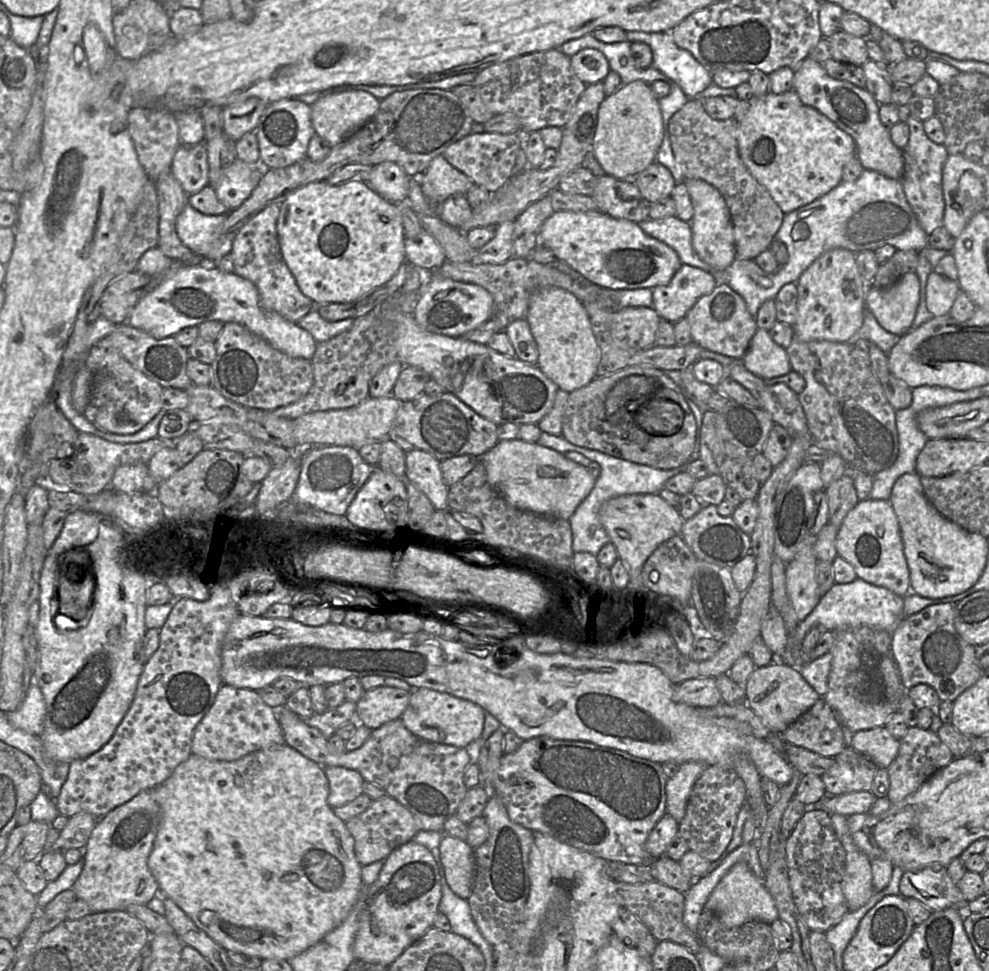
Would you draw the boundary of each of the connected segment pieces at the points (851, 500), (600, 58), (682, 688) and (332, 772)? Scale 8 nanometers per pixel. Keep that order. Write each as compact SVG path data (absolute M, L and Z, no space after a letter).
M844 474L839 480L827 486L825 491L828 499L829 523L840 528L848 512L860 501L853 479Z
M594 48L580 50L570 57L570 62L576 76L586 85L603 81L610 71L604 54Z
M715 677L689 679L675 685L674 700L694 707L713 707L722 701Z
M327 766L324 770L329 782L327 801L332 808L341 807L364 793L365 780L358 771L341 766Z

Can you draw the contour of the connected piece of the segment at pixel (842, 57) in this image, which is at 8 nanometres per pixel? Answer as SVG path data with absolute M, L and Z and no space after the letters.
M838 30L830 37L826 37L830 45L833 59L861 66L867 59L866 39L853 36L842 30Z

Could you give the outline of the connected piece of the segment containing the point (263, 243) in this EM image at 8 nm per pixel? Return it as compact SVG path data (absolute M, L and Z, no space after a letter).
M271 203L257 212L237 231L231 250L234 272L255 284L264 309L275 311L297 324L315 307L315 304L302 293L283 259L277 235L278 216L279 204Z

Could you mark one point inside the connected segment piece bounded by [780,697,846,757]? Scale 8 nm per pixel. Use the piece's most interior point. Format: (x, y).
(817, 729)

